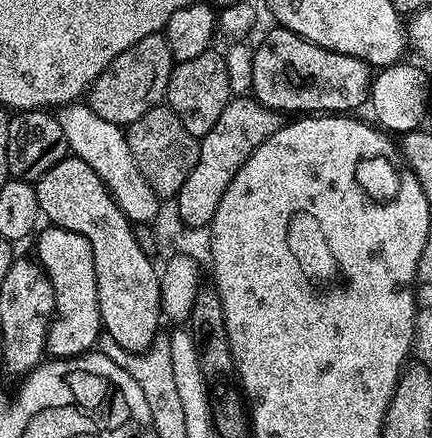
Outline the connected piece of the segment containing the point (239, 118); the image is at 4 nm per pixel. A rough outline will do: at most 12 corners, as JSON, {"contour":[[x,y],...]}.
{"contour":[[230,97],[175,196],[182,227],[208,227],[235,172],[283,125]]}

